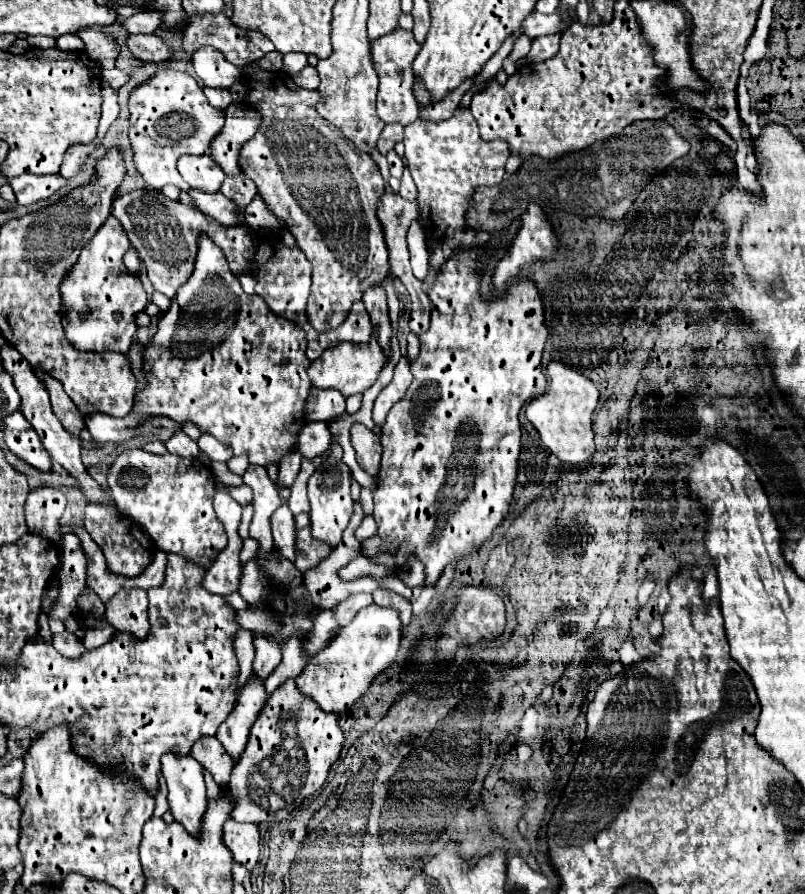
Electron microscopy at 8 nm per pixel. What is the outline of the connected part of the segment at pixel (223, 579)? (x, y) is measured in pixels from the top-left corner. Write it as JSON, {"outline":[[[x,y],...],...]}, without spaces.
{"outline":[[[228,540],[228,546],[220,552],[214,566],[208,568],[206,572],[204,586],[208,592],[222,594],[222,596],[238,592],[240,572],[242,572],[240,550],[242,546],[234,546],[234,540]]]}

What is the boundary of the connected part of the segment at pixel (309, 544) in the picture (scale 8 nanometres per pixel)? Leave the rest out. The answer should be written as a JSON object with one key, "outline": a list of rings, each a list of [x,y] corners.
{"outline":[[[304,528],[296,536],[296,568],[300,572],[306,572],[308,568],[316,566],[320,560],[324,560],[330,554],[330,546],[314,540],[310,536],[310,528]]]}

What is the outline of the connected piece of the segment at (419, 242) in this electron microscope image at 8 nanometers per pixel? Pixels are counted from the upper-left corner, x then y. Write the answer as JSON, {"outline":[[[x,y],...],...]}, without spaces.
{"outline":[[[414,222],[408,230],[408,248],[414,276],[422,282],[428,276],[428,246],[424,240],[424,232],[420,232],[418,222]]]}

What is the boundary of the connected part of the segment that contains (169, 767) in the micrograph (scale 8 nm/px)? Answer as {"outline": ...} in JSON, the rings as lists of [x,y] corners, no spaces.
{"outline":[[[168,752],[162,756],[162,776],[168,784],[168,804],[174,820],[184,824],[184,828],[196,836],[208,802],[200,762],[190,754],[180,756]]]}

